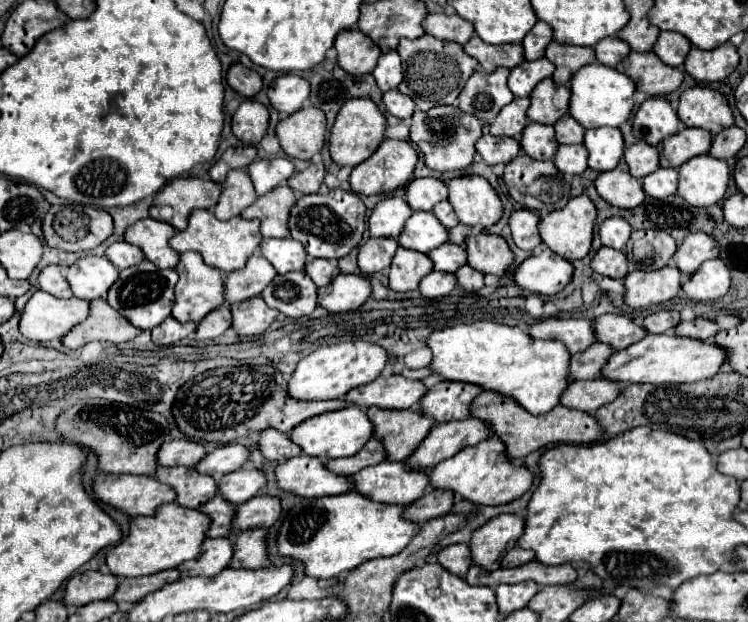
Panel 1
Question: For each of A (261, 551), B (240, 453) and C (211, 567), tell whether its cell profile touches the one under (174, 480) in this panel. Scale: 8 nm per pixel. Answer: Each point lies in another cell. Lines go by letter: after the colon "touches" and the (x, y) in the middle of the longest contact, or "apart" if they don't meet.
A: apart
B: touches (204, 473)
C: apart

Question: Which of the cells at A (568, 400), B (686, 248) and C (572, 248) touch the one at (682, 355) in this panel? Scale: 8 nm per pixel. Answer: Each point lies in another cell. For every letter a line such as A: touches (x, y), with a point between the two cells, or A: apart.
A: touches (612, 381)
B: apart
C: apart

